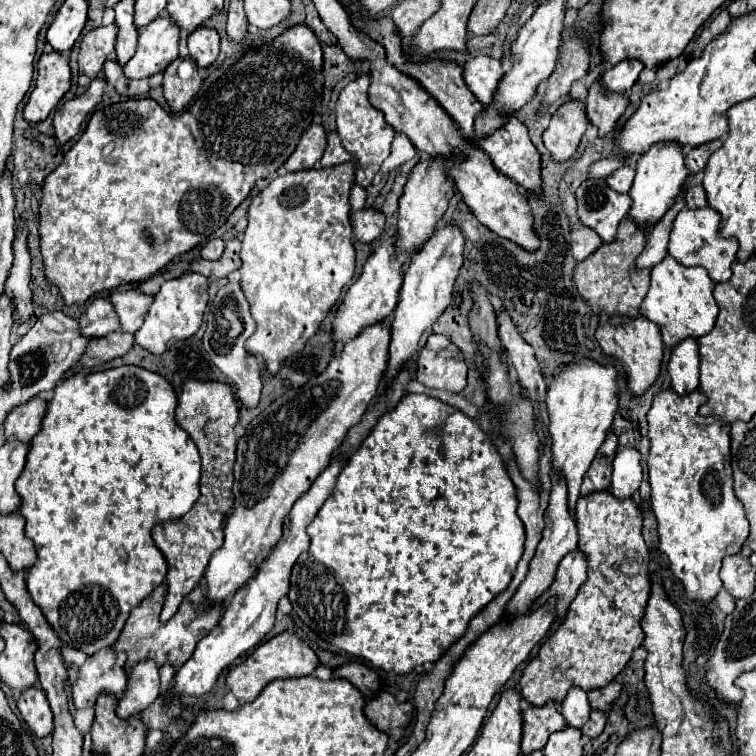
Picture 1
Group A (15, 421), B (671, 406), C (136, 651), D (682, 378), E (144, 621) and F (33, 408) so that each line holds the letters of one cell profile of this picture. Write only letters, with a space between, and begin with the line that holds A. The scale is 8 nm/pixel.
A F
B
C E
D

